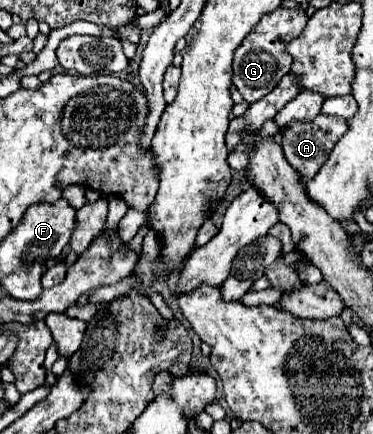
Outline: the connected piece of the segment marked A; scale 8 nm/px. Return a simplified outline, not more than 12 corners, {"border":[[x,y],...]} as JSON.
{"border":[[317,115],[291,123],[281,147],[303,177],[327,161],[347,121]]}

